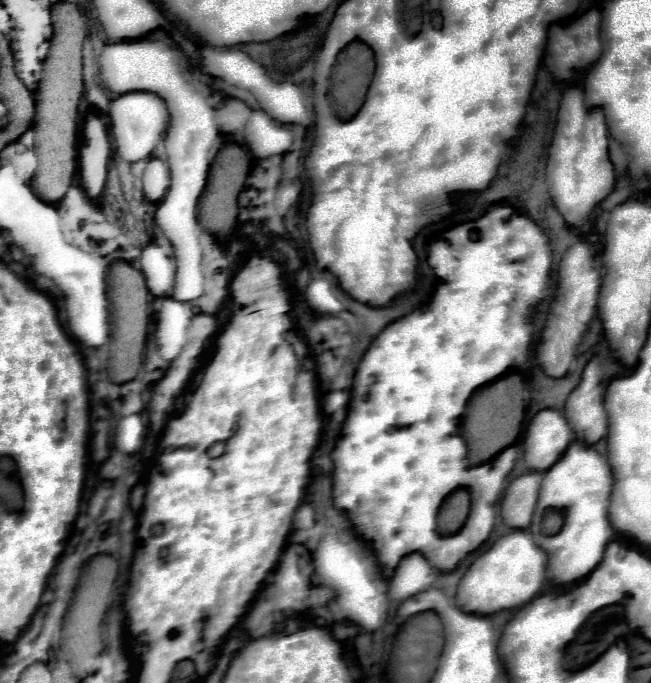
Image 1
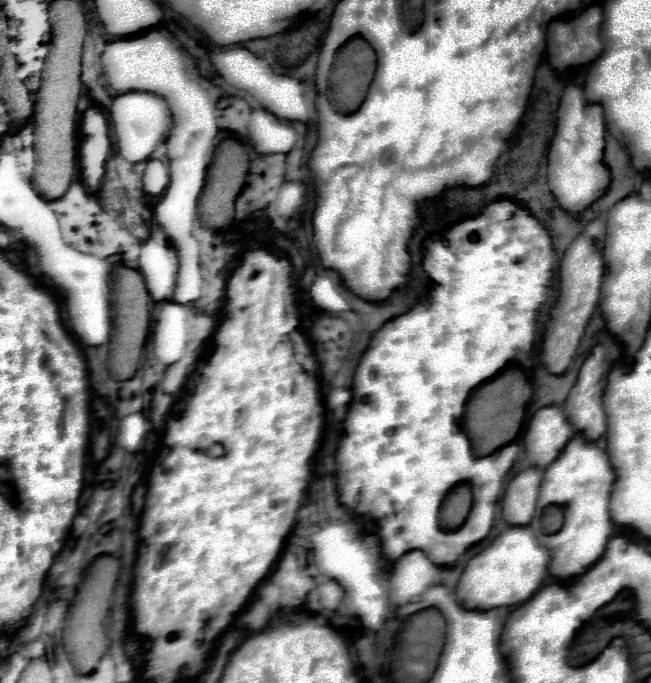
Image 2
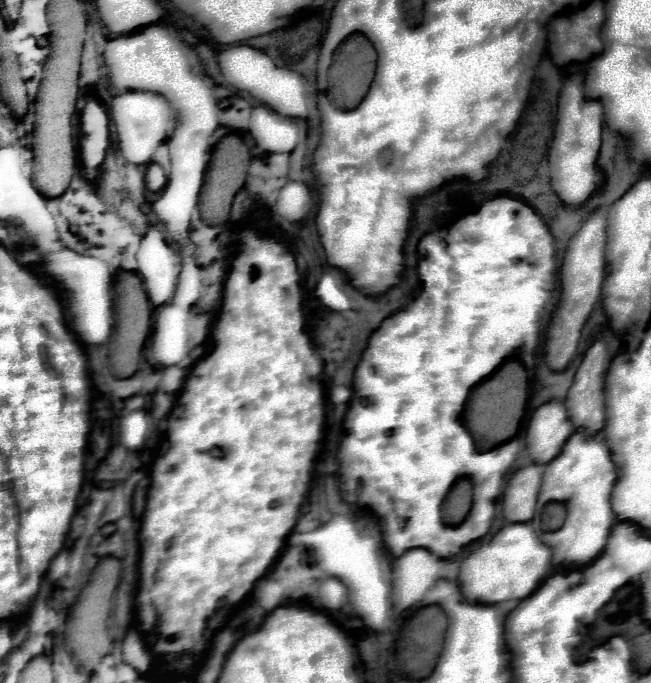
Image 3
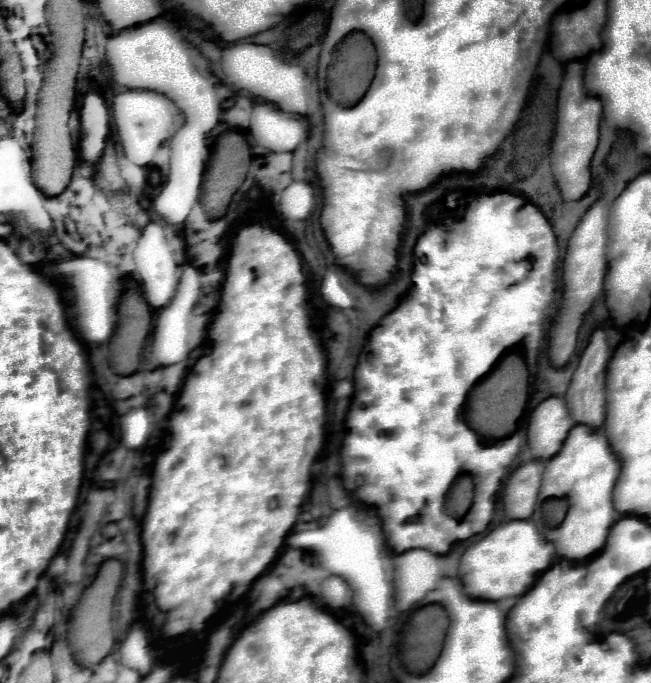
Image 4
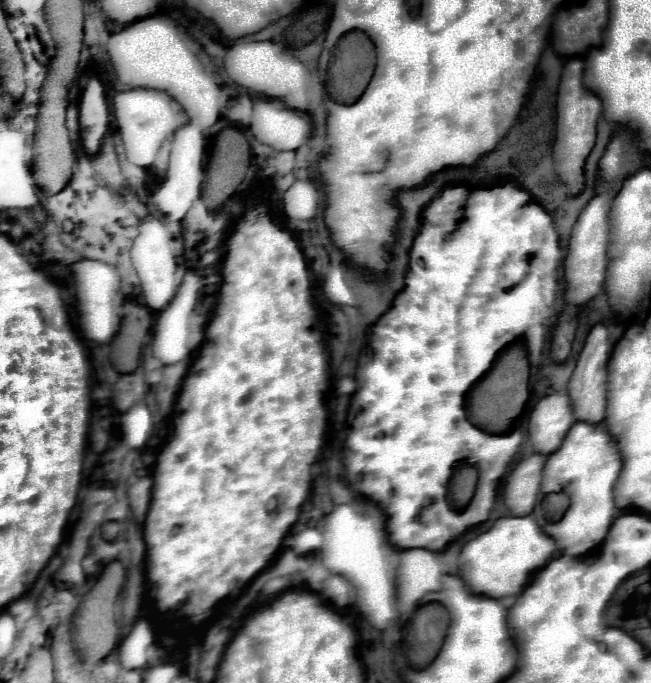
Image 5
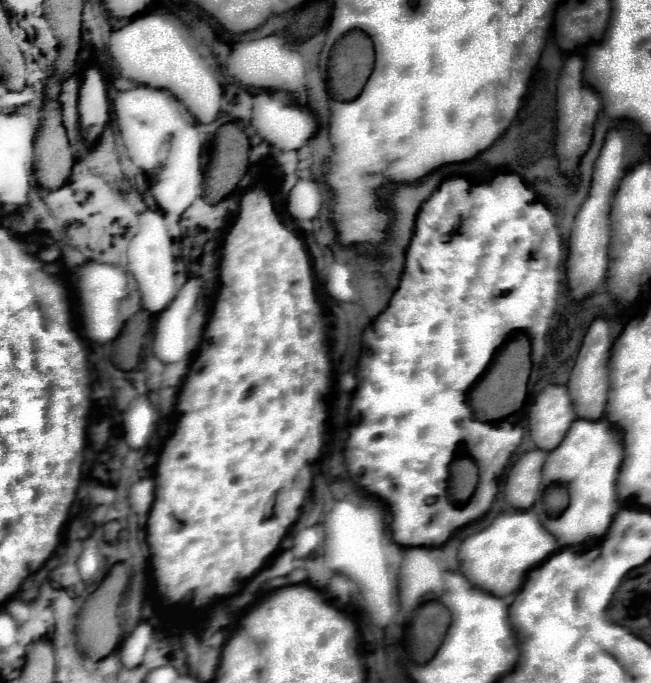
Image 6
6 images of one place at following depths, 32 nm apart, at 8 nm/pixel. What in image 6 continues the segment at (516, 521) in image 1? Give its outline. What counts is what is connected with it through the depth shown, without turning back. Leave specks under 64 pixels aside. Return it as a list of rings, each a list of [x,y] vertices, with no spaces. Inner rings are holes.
[[[532,450],[520,456],[520,460],[512,466],[506,478],[506,502],[510,508],[532,508],[540,494],[542,466],[546,460],[546,452]]]

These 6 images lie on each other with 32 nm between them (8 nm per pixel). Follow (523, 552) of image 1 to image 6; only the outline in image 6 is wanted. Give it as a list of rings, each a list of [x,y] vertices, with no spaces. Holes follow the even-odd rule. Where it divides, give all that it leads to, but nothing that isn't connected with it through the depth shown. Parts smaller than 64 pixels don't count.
[[[534,510],[526,512],[504,512],[492,520],[492,524],[466,538],[460,546],[458,560],[460,572],[472,580],[472,584],[480,584],[480,588],[488,588],[488,592],[496,592],[496,596],[508,596],[520,590],[524,584],[526,574],[532,568],[538,568],[548,560],[548,556],[556,554],[558,544],[550,532],[542,528]]]

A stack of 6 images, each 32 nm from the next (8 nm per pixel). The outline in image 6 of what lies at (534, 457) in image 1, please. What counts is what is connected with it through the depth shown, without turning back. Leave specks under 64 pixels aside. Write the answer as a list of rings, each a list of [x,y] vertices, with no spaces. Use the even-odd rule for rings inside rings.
[[[548,386],[530,408],[530,438],[536,448],[550,452],[564,440],[572,420],[576,420],[566,386]]]

